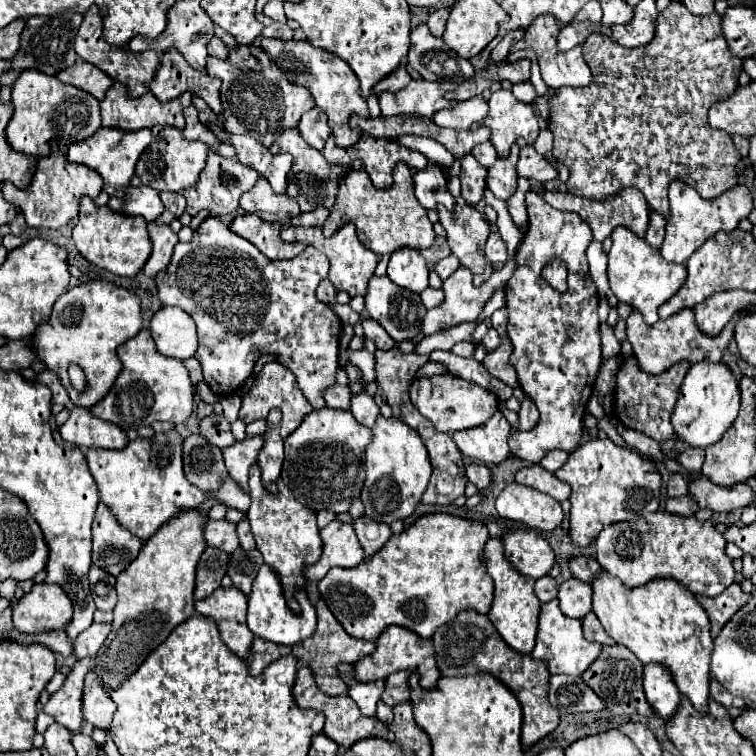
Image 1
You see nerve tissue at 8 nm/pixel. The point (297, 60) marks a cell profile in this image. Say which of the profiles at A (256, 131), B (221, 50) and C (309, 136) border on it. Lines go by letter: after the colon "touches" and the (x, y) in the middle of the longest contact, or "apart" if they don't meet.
A: touches (293, 83)
B: apart
C: touches (326, 117)

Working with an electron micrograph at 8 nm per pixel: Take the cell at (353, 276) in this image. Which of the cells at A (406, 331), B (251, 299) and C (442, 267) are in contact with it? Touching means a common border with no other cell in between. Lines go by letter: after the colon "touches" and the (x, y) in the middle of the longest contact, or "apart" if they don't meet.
A: touches (367, 284)
B: touches (324, 255)
C: apart

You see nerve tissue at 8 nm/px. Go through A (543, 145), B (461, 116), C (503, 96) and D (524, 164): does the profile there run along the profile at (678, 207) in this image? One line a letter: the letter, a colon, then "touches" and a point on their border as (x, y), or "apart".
A: apart
B: apart
C: apart
D: apart

